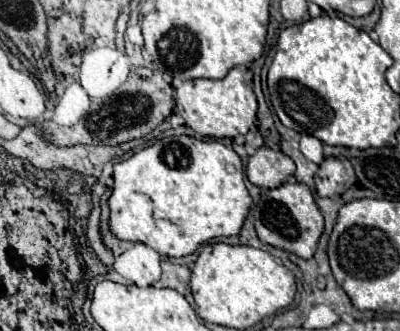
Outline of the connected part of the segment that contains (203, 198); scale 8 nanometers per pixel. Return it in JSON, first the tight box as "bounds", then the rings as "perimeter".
{"bounds":[109,136,251,256],"perimeter":[[[167,136],[135,152],[127,162],[113,166],[113,192],[109,196],[109,228],[119,240],[143,242],[161,256],[187,256],[195,248],[217,236],[241,232],[251,206],[251,196],[243,182],[243,164],[233,148],[217,140],[197,140],[191,136]]]}

